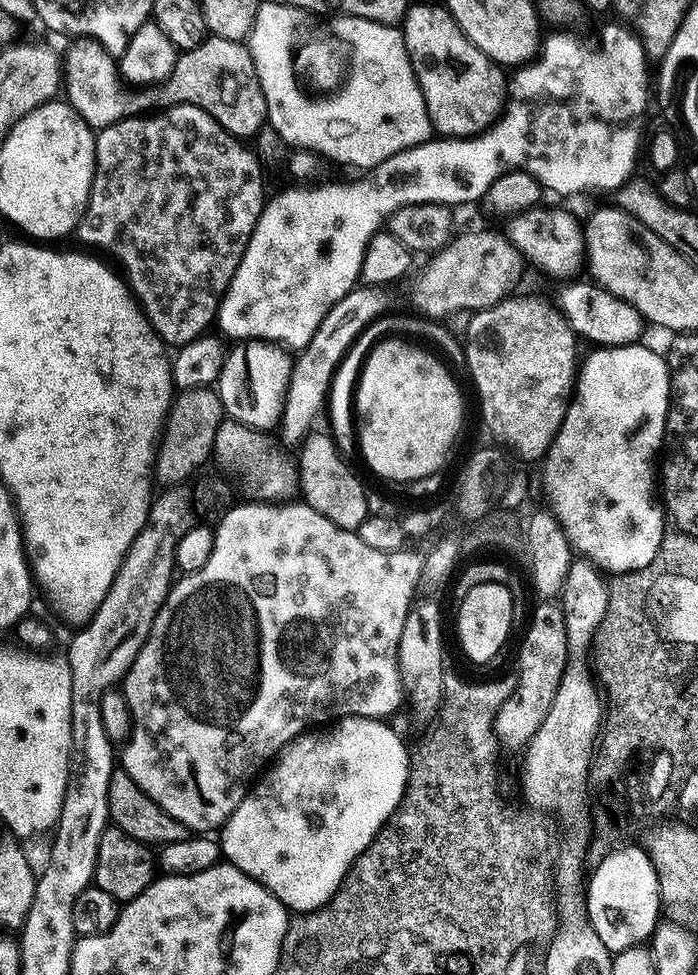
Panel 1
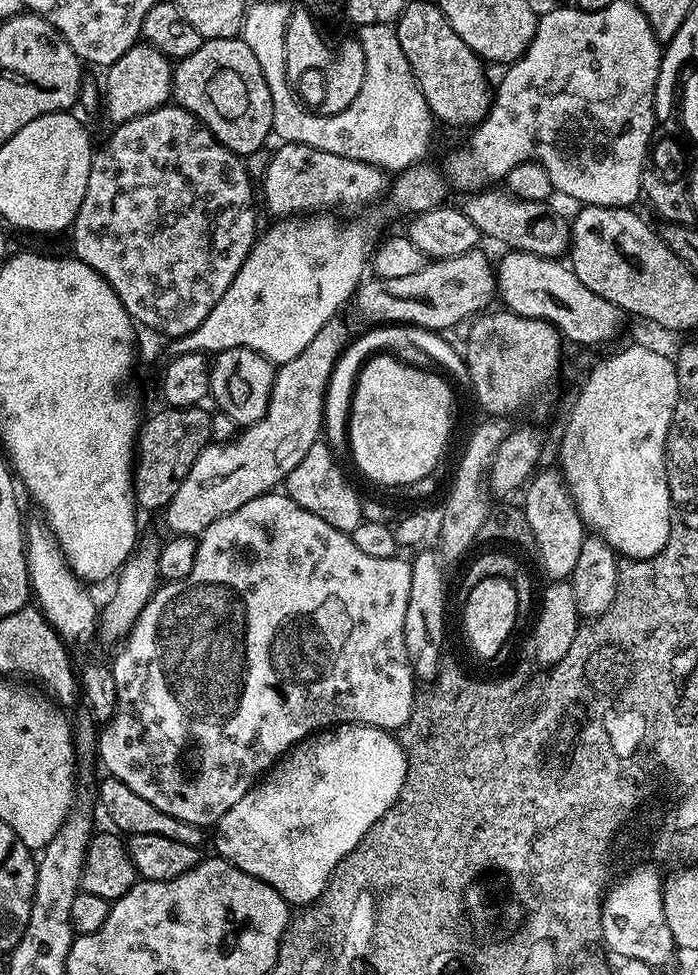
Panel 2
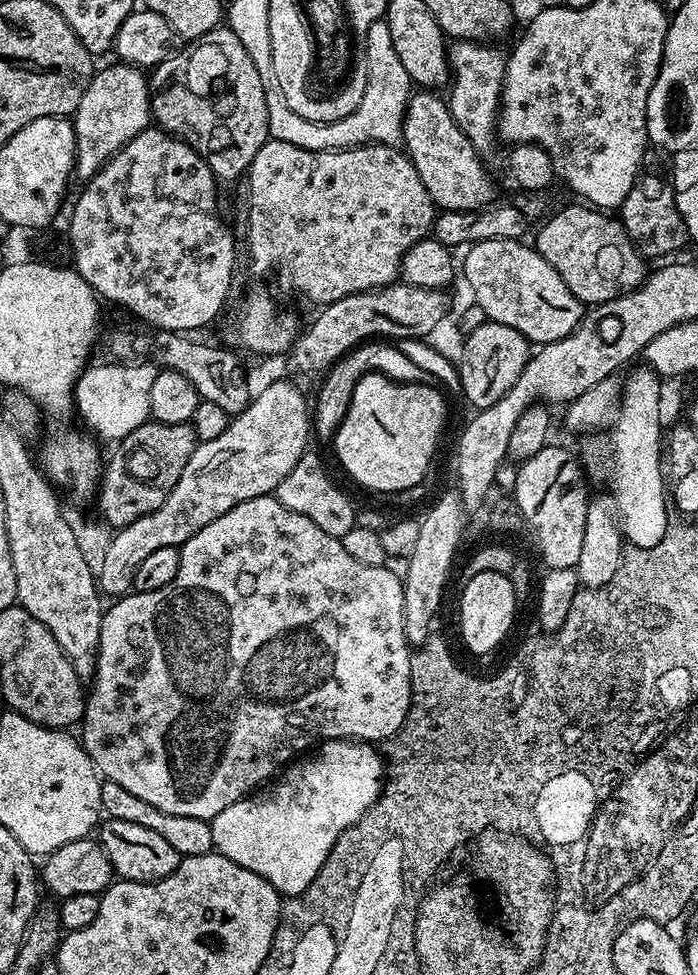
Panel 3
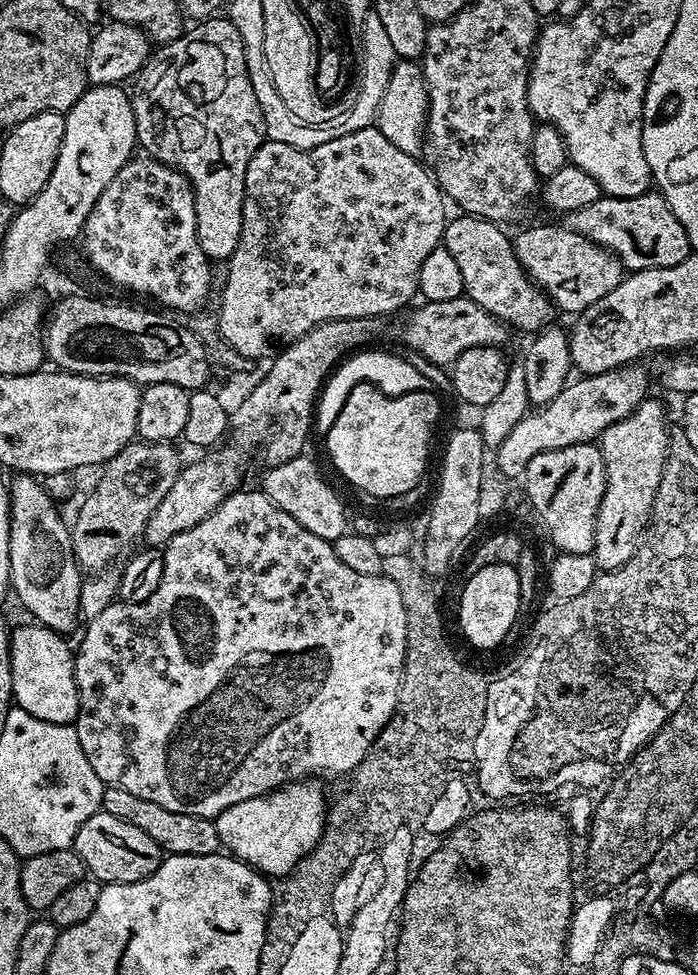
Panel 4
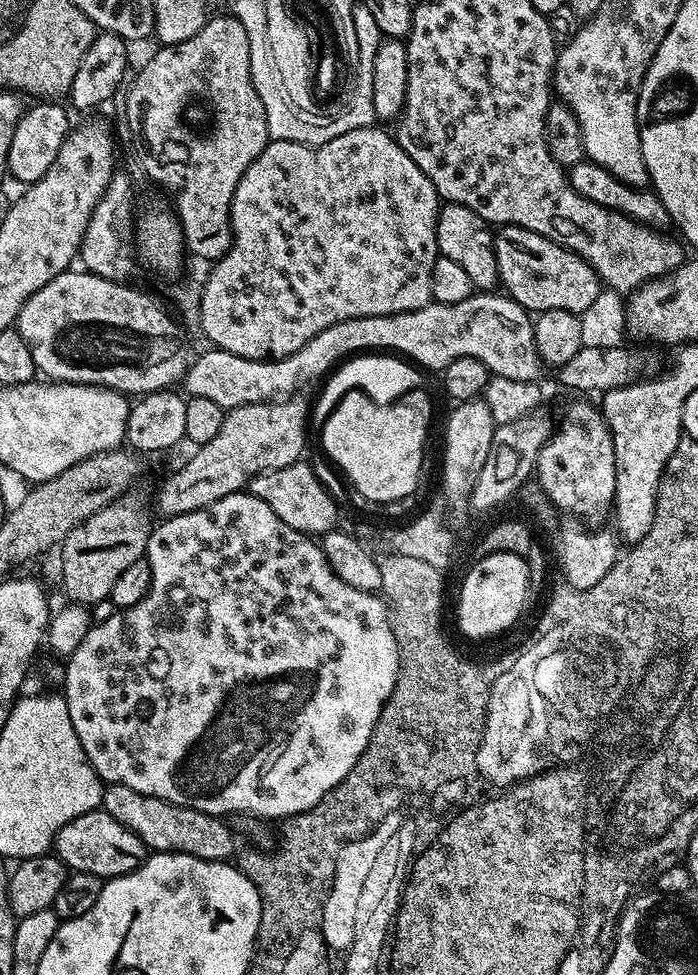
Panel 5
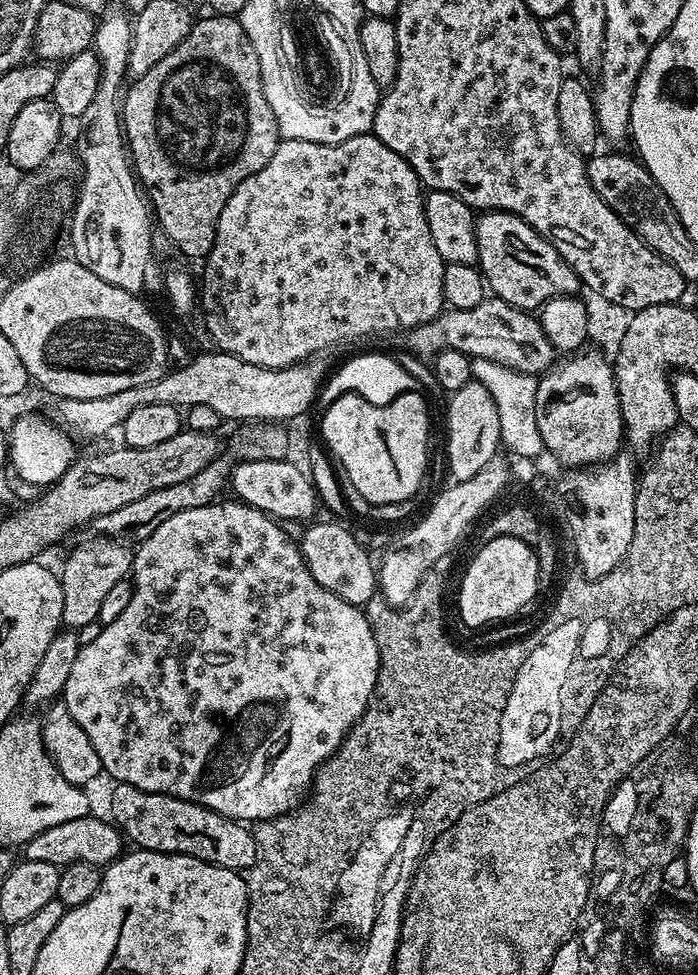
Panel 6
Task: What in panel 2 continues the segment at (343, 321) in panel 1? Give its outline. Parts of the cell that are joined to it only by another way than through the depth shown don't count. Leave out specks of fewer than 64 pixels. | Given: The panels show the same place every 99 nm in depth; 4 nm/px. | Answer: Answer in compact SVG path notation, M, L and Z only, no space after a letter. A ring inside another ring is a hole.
M340 318L330 319L326 322L326 326L322 326L322 330L318 330L318 334L314 334L314 342L310 342L310 346L306 346L306 350L302 350L298 358L275 369L268 409L261 420L247 425L241 431L244 432L241 436L239 433L231 440L210 443L207 448L201 450L197 460L190 466L190 472L186 474L185 480L178 486L177 492L162 512L169 533L199 537L200 533L207 530L211 524L218 522L218 518L238 510L238 506L246 506L246 502L254 498L279 489L287 481L290 470L307 461L308 451L315 446L316 439L319 441L322 436L324 396L328 380L349 340L348 328Z

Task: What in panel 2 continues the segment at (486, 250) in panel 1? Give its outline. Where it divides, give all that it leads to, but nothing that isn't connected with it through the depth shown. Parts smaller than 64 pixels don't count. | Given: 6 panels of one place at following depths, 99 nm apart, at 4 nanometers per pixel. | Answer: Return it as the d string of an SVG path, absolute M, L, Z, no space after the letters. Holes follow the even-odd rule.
M480 250L458 254L454 258L432 260L418 270L418 274L376 276L368 278L357 288L354 297L356 312L368 324L416 325L432 332L443 333L459 320L467 321L483 313L494 300L496 284L494 272Z

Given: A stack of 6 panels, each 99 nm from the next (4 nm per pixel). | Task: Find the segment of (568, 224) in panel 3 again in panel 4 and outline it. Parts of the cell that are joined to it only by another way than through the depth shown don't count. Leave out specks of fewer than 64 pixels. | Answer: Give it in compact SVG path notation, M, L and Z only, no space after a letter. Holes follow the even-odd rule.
M536 224L514 236L514 255L532 277L532 283L545 293L562 313L585 312L594 302L604 300L622 278L622 265L615 252L560 224Z

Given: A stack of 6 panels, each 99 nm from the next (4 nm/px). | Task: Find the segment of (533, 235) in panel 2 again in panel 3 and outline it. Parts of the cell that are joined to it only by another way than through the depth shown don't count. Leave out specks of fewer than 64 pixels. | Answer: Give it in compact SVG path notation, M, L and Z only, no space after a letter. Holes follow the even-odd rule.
M416 90L408 99L408 108L404 112L403 151L412 161L422 186L430 194L437 209L445 212L479 212L495 203L496 184L490 173L484 169L481 153L466 138L460 124L454 122L447 103L440 100L435 91Z

